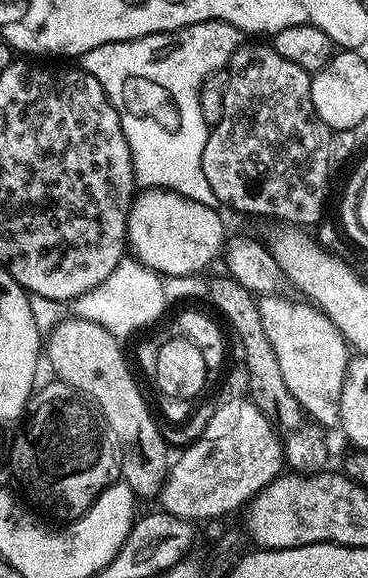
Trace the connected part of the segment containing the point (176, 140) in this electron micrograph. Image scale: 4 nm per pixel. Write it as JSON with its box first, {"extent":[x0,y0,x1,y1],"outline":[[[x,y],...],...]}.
{"extent":[81,21,241,206],"outline":[[[198,21],[196,25],[190,25],[184,29],[175,29],[171,33],[154,33],[148,37],[138,37],[132,41],[110,41],[101,47],[93,47],[93,51],[83,54],[81,68],[89,71],[89,75],[93,75],[93,79],[97,79],[97,83],[101,83],[105,95],[113,103],[115,110],[119,112],[121,131],[129,143],[129,151],[133,159],[133,171],[138,184],[143,189],[171,189],[174,193],[193,199],[197,203],[205,203],[209,206],[216,204],[213,187],[209,187],[209,179],[205,179],[205,171],[201,167],[201,155],[205,155],[205,143],[207,142],[209,126],[207,126],[205,118],[201,115],[199,92],[201,91],[201,83],[209,75],[213,75],[213,71],[228,68],[231,56],[239,50],[240,44],[241,34],[237,27],[233,27],[224,21]]]}

